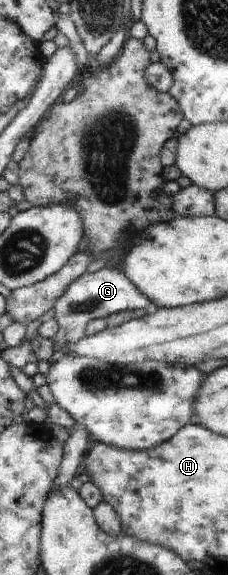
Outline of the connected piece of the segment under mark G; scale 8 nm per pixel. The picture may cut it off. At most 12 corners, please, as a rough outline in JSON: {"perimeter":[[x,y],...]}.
{"perimeter":[[85,271],[53,303],[55,355],[89,319],[153,303],[123,273]]}

